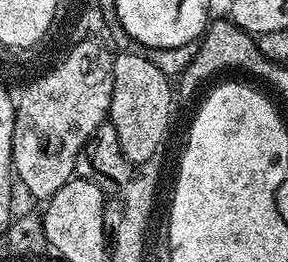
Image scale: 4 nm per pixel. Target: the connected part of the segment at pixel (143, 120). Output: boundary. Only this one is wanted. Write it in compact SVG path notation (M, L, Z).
M127 51L115 54L114 68L112 69L112 101L108 121L116 129L116 141L120 143L120 153L124 155L131 165L139 165L146 162L157 151L162 151L162 142L170 131L170 114L176 104L176 91L172 86L171 76L160 73L152 61L140 57L138 53Z

